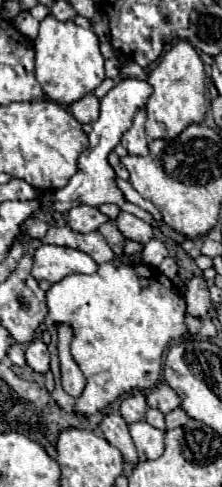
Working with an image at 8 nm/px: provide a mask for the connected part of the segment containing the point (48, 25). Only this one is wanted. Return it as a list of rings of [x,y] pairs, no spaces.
[[[46,16],[40,22],[36,48],[36,80],[42,84],[48,100],[70,106],[82,96],[94,92],[104,80],[104,58],[98,48],[98,36],[92,28],[80,28],[74,22],[58,22]]]

